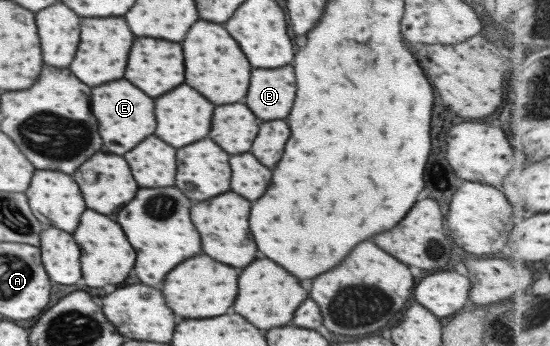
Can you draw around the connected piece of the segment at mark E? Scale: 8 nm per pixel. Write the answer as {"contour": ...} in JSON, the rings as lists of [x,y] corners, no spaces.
{"contour":[[[124,79],[94,87],[90,97],[90,113],[98,119],[102,151],[122,155],[130,151],[136,143],[140,143],[144,137],[152,135],[156,125],[152,109],[154,109],[154,99],[150,99],[148,95],[144,95],[140,89],[136,89]]]}

